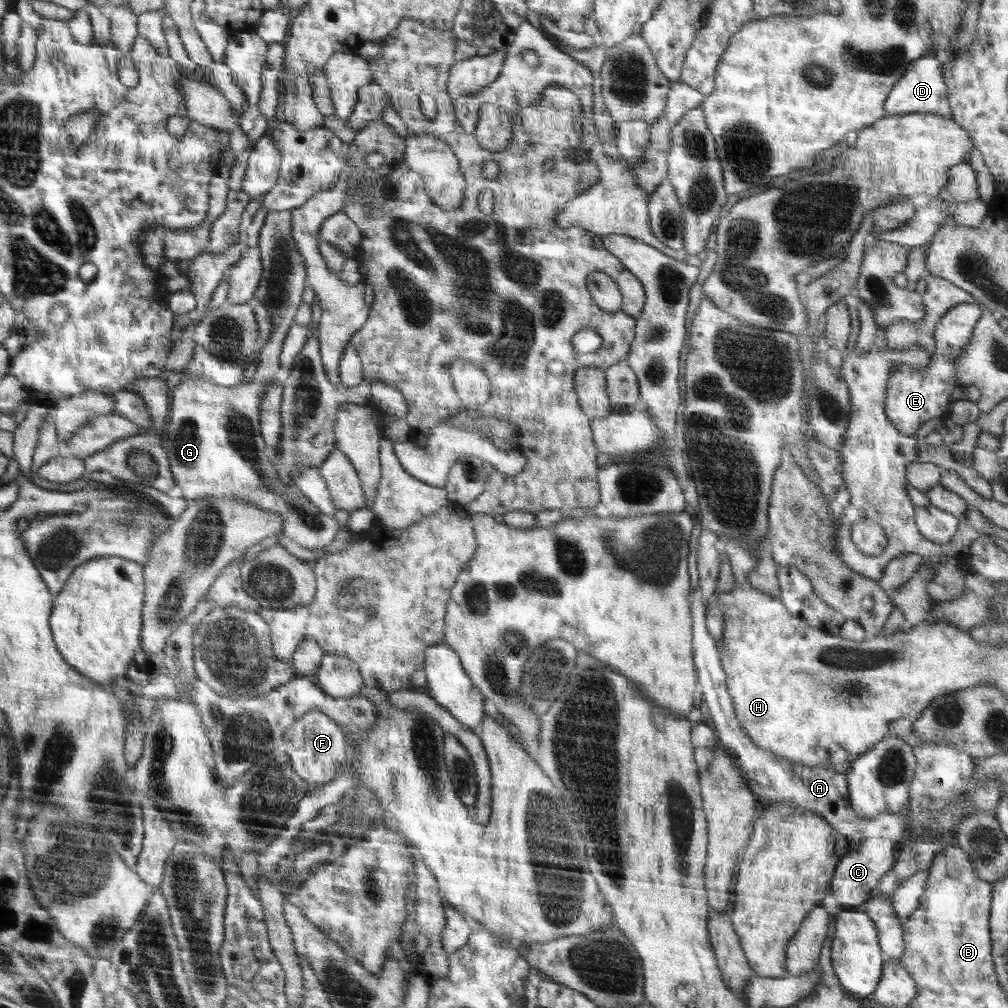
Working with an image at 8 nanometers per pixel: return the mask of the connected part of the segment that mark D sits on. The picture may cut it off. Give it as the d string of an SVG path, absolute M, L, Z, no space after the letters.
M936 51L925 54L918 60L913 60L906 72L894 88L889 92L884 103L886 115L902 115L911 112L930 112L947 119L952 119L952 113L948 104L948 91L944 83L945 64L936 59Z

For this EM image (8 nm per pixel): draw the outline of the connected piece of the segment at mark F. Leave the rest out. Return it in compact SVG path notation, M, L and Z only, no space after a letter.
M308 710L285 730L281 749L290 757L294 772L312 789L336 778L339 766L343 766L348 759L349 741L334 719L319 710Z

